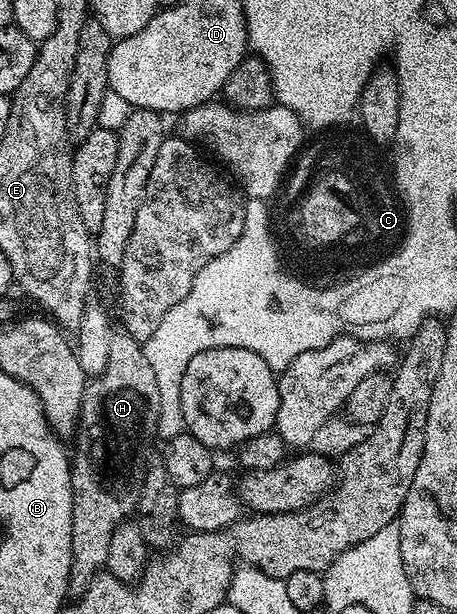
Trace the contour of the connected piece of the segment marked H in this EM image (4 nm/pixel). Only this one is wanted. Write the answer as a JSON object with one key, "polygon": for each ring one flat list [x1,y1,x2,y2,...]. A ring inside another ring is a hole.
{"polygon":[[115,333,108,355,108,368,104,368,104,372,97,375,84,392,78,433,72,442,71,595,83,594,97,574,106,570,112,532,116,532,116,528,137,511,150,445,156,442,161,410,156,372,152,372,152,364,148,364,143,343,128,333]]}

